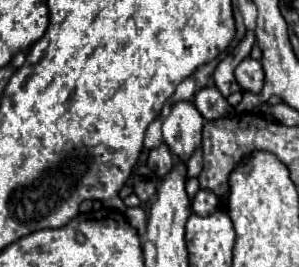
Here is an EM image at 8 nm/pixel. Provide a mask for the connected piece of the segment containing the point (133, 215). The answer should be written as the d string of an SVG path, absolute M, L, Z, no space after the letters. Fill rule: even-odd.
M133 207L133 209L127 209L127 219L129 223L137 229L137 233L145 233L145 227L147 227L147 215L141 207Z

